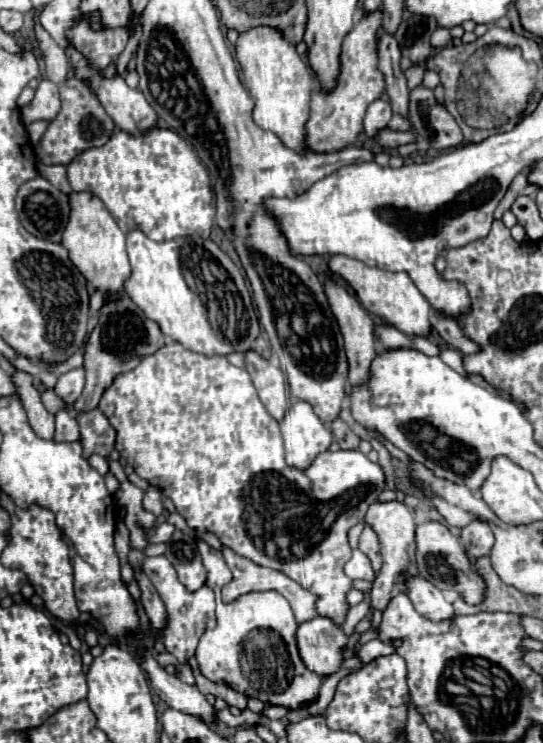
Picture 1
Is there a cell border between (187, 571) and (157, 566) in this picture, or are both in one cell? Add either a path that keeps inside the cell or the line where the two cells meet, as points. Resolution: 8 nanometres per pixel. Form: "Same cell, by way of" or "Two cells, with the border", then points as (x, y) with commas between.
Two cells, with the border (164, 555), (174, 566), (178, 579), (180, 579), (188, 591), (197, 591), (205, 584)

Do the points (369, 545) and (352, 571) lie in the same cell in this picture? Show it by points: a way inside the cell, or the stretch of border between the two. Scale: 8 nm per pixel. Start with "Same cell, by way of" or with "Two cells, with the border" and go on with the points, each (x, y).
Two cells, with the border (358, 548), (360, 548), (368, 556), (372, 569), (375, 571), (375, 574), (377, 574)

